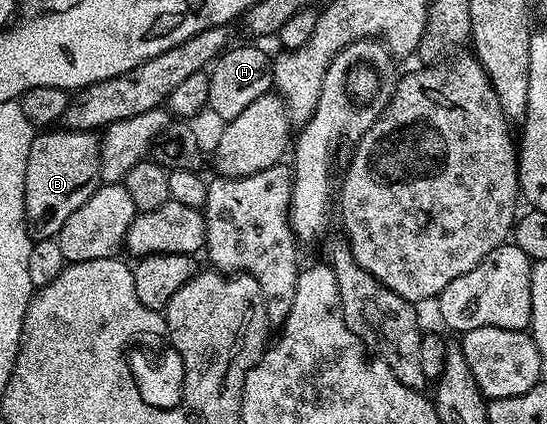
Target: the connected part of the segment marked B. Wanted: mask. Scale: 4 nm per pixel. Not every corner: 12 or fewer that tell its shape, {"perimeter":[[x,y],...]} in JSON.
{"perimeter":[[65,126],[28,150],[26,219],[57,237],[101,180],[100,140]]}

